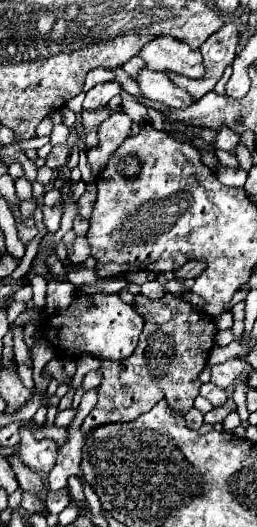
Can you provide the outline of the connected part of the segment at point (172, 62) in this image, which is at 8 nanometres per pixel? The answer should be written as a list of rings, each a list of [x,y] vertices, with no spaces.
[[[154,37],[146,43],[138,57],[154,71],[172,71],[184,77],[198,79],[204,75],[204,63],[198,49],[190,49],[186,41],[178,41],[174,37]]]

